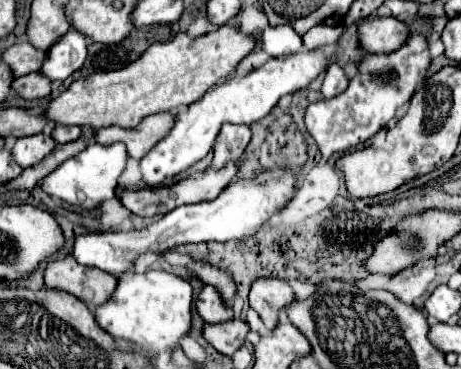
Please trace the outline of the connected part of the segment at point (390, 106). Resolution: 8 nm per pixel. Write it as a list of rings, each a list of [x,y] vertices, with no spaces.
[[[409,36],[407,44],[397,52],[387,56],[367,54],[359,64],[359,74],[351,78],[349,88],[343,94],[313,102],[305,112],[305,124],[307,132],[315,138],[323,160],[327,160],[333,152],[345,152],[369,140],[381,128],[385,128],[397,110],[409,102],[421,80],[421,74],[427,72],[429,62],[427,40],[423,36]]]

